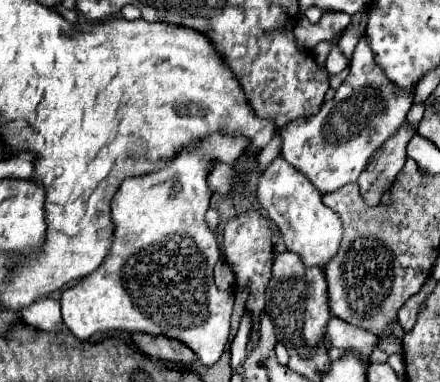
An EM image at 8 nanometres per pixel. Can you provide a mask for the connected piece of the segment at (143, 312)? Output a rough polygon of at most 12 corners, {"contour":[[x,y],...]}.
{"contour":[[212,133],[122,181],[114,241],[62,291],[78,339],[110,329],[222,357],[234,295],[204,221]]}

